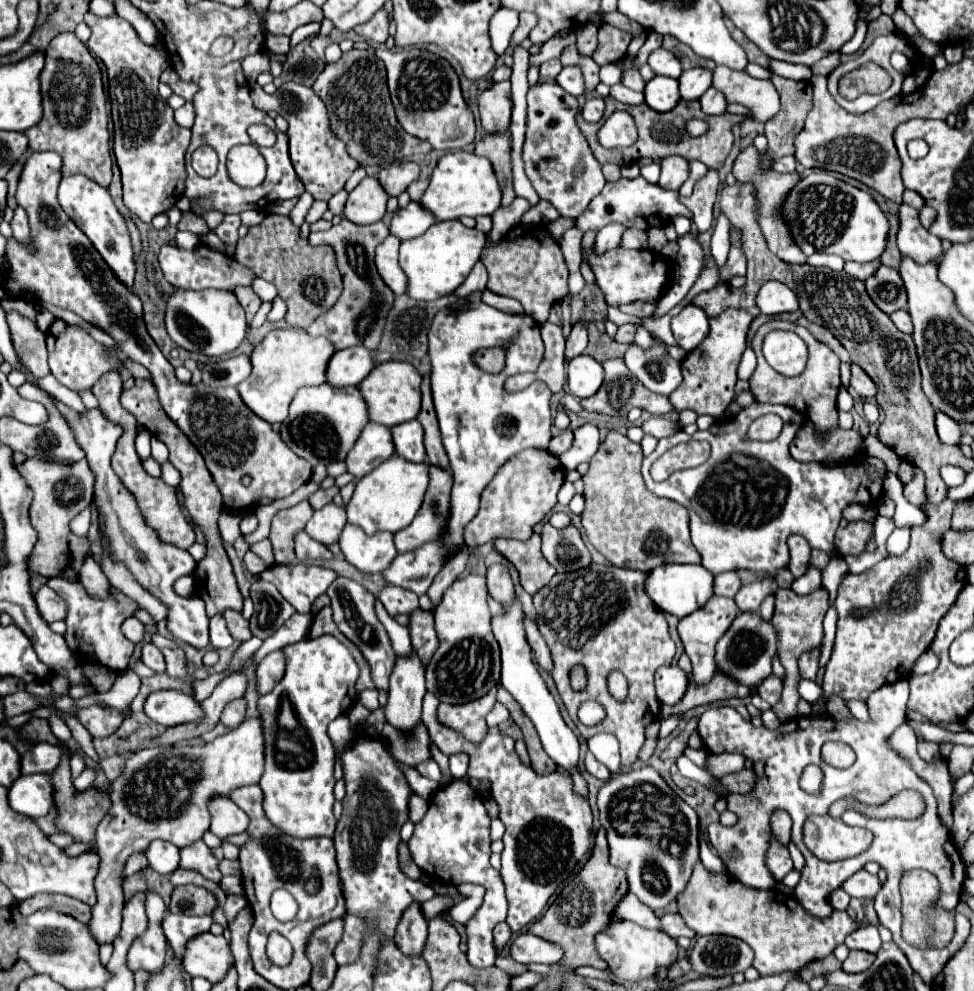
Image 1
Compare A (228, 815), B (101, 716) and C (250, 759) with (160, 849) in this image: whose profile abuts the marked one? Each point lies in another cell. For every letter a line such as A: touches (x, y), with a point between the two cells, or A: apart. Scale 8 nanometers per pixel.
A: apart
B: apart
C: touches (163, 840)

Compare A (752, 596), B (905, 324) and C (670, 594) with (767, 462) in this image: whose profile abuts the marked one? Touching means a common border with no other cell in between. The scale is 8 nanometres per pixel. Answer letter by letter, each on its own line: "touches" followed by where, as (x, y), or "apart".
A: touches (765, 575)
B: apart
C: touches (707, 569)

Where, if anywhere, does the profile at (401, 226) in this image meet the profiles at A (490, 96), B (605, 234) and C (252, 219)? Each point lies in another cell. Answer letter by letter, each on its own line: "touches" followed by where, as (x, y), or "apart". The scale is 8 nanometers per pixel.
A: apart
B: apart
C: apart

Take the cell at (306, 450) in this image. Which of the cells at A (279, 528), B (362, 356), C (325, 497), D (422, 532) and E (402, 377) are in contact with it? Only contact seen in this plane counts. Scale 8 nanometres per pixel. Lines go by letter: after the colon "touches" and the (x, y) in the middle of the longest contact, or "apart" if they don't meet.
A: apart
B: touches (340, 386)
C: apart
D: apart
E: touches (365, 402)

